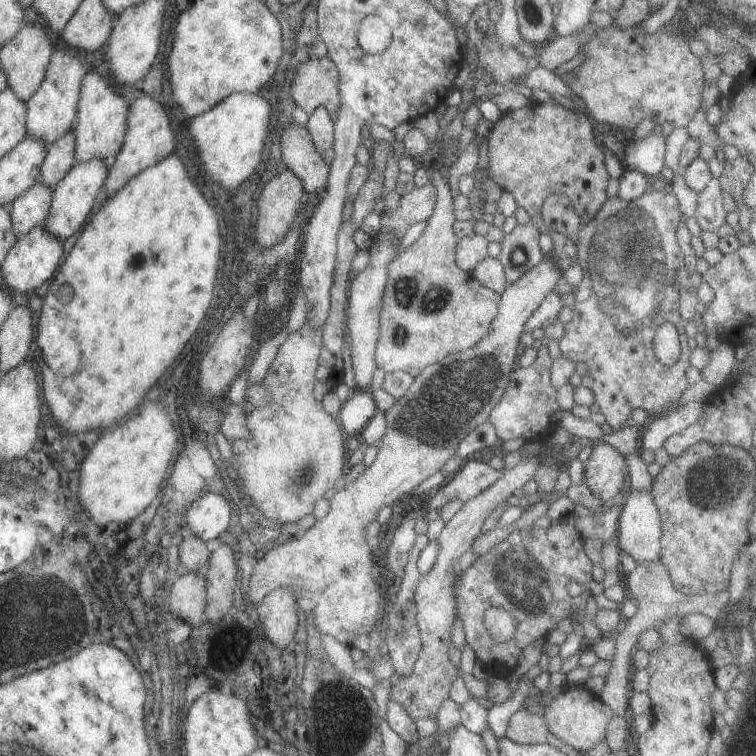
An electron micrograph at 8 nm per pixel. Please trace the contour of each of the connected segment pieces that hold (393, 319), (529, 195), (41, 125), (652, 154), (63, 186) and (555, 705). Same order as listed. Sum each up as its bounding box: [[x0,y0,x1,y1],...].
[[373,160,500,377],[471,102,608,235],[24,50,87,148],[623,134,664,176],[43,158,107,243],[541,685,614,753]]

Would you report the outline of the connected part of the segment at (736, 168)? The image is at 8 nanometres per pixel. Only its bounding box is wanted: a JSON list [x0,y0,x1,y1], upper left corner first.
[718,157,754,229]

